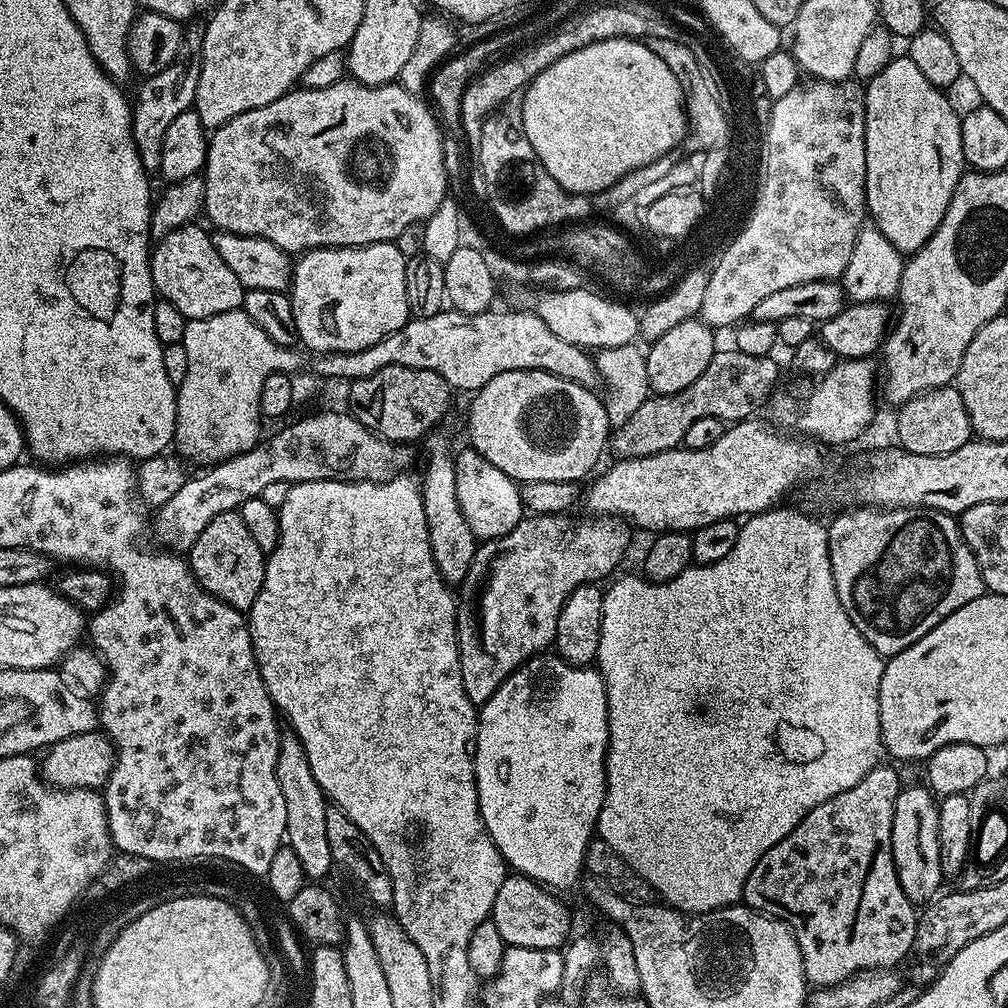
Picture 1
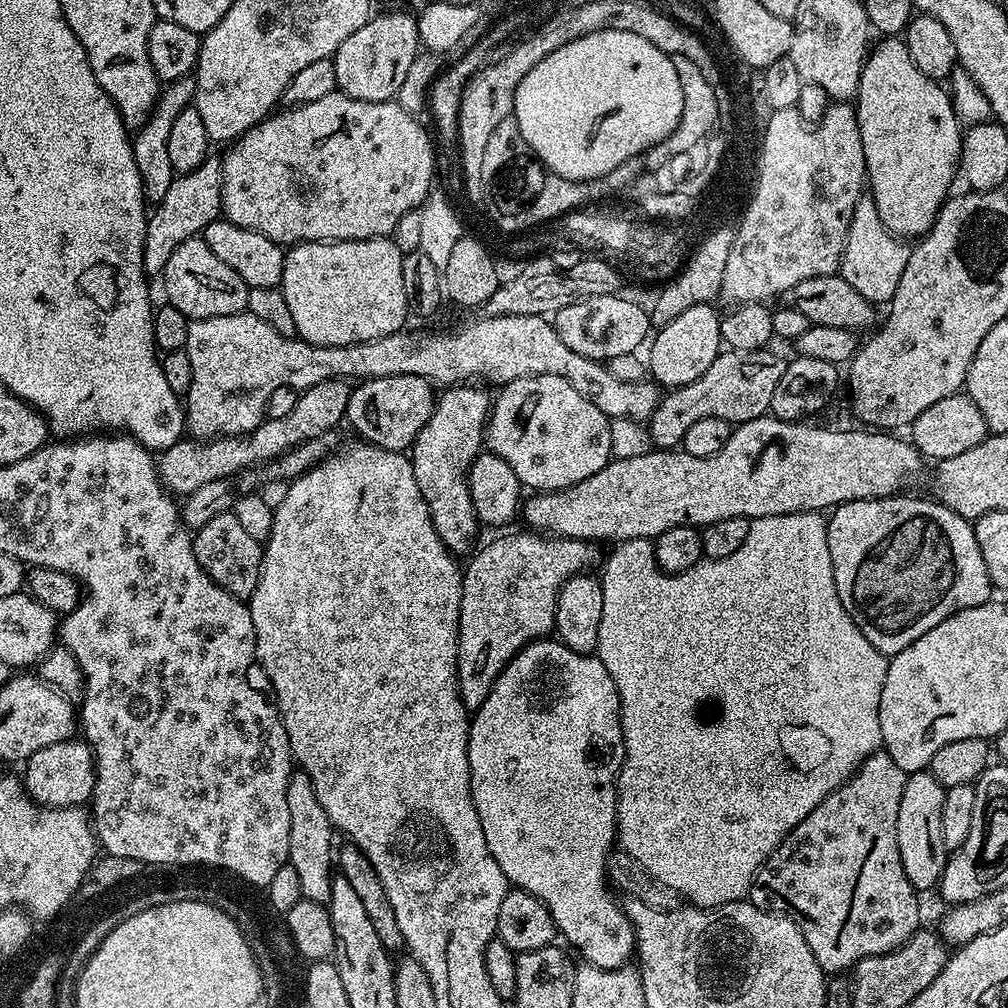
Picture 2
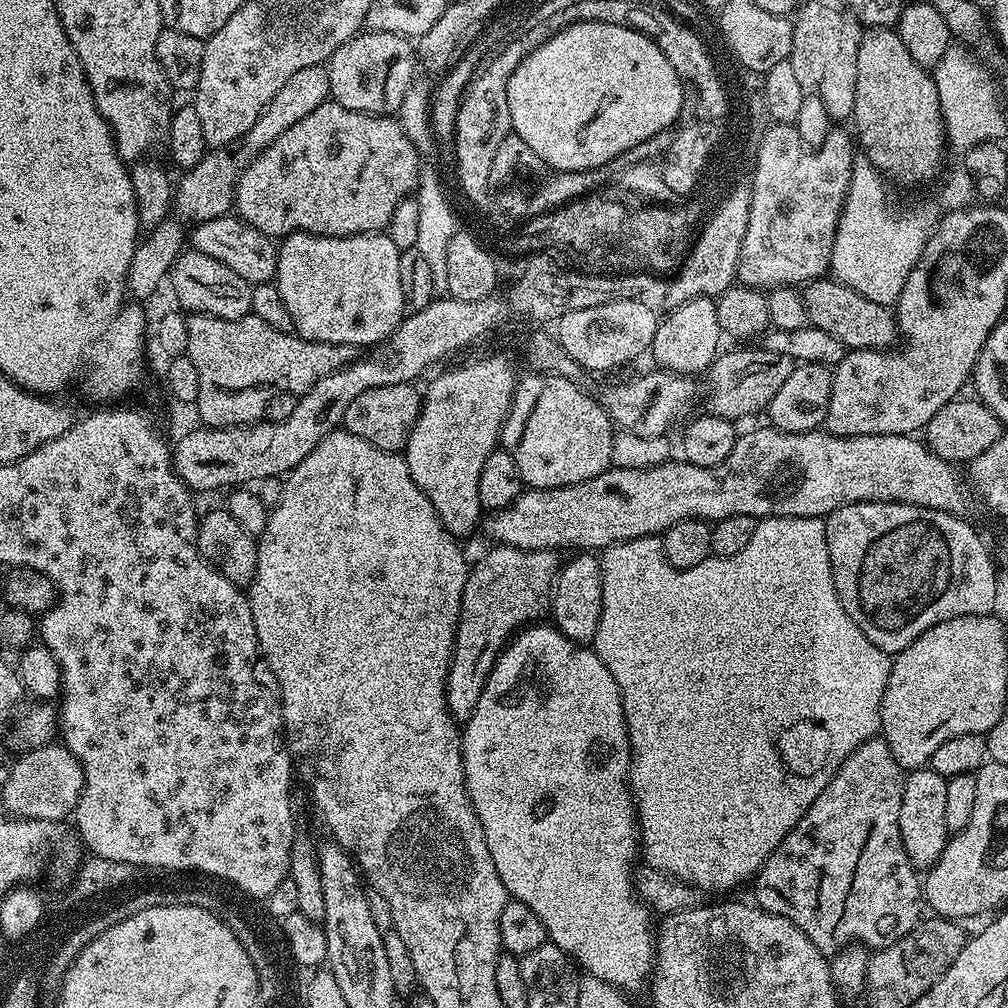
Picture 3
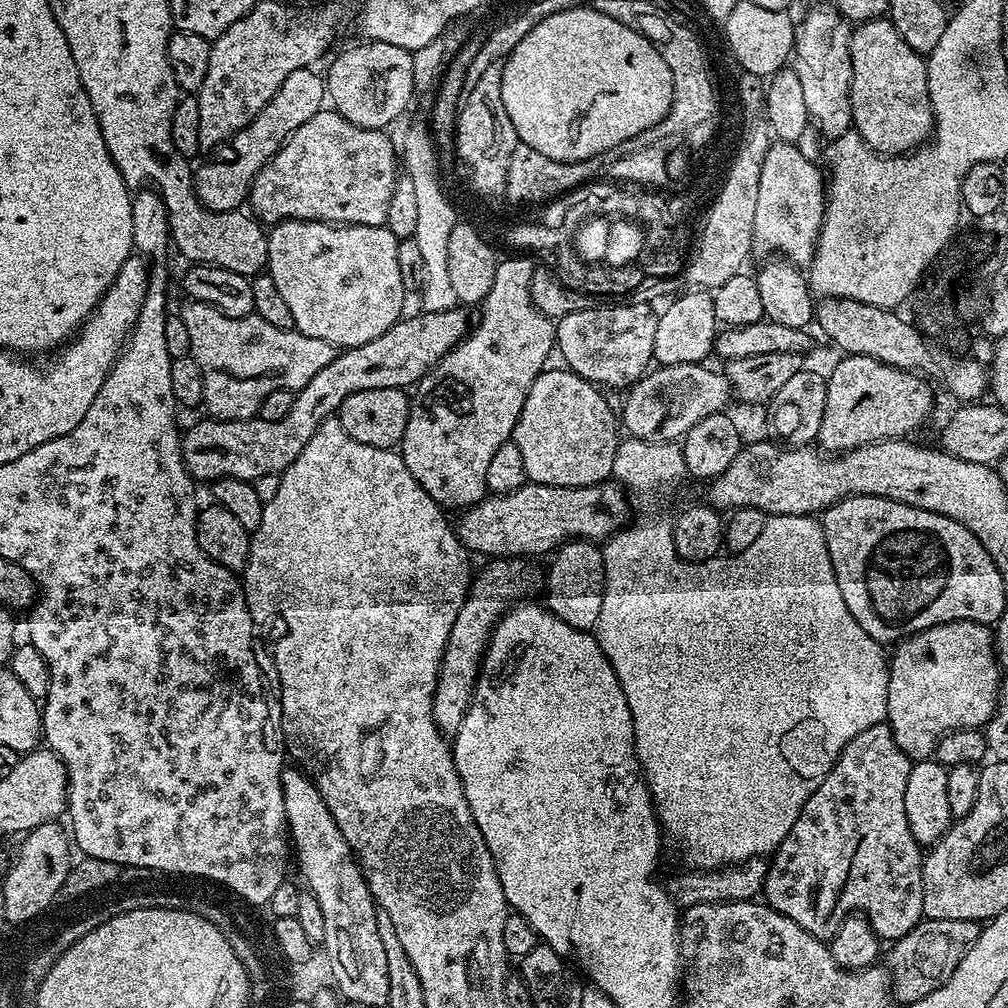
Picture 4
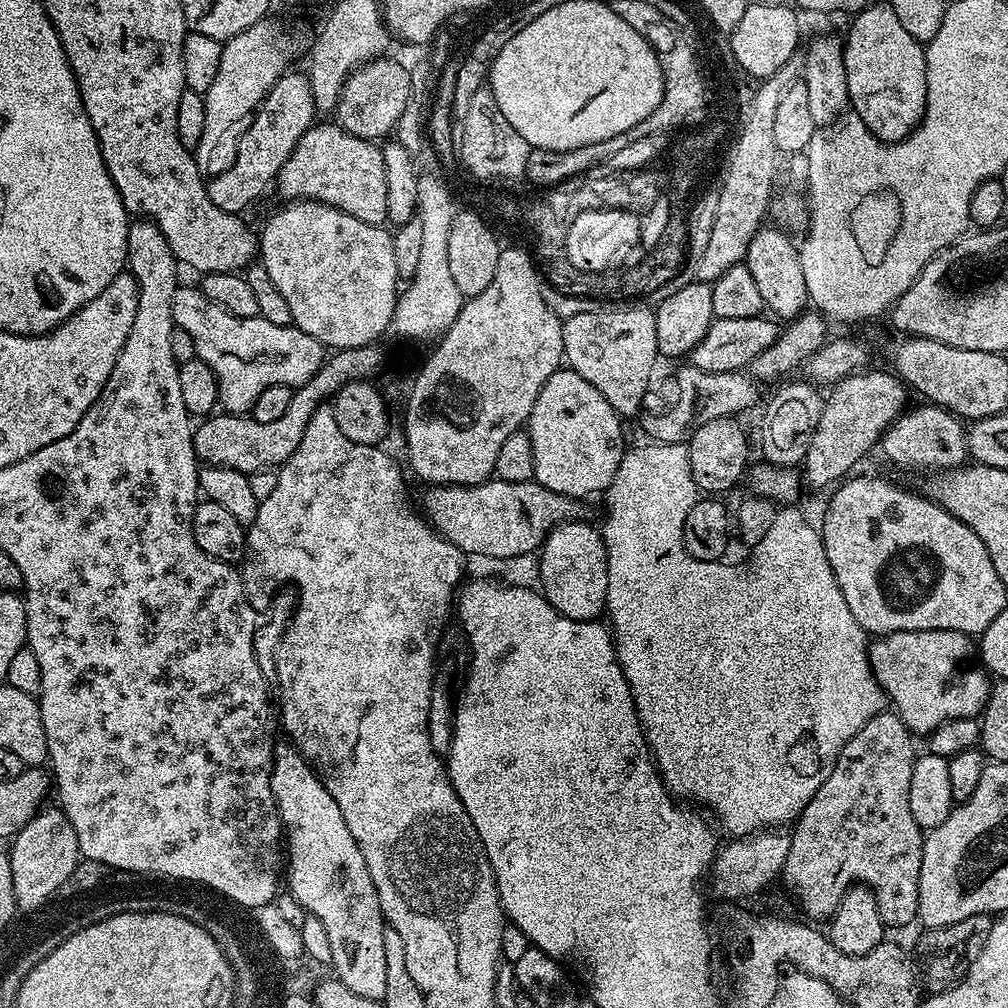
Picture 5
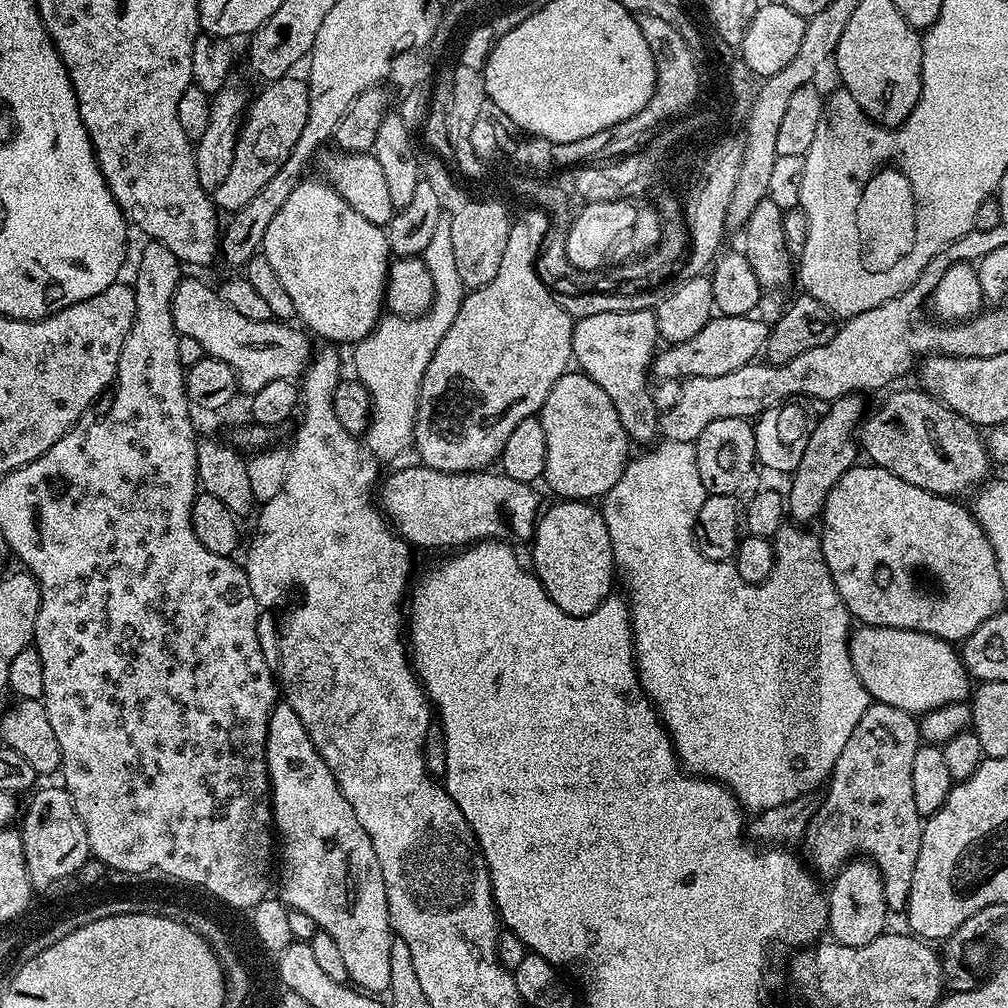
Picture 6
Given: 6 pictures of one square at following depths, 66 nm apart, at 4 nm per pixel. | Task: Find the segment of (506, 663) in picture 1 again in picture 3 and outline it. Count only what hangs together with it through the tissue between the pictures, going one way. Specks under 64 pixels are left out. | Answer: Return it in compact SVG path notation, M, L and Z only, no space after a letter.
M510 544L492 546L492 549L473 563L468 569L466 586L462 590L462 606L460 607L460 621L456 627L456 638L452 641L452 663L448 665L448 678L444 693L448 703L448 711L457 721L467 721L468 715L474 710L478 698L482 694L482 686L504 650L504 645L520 631L521 628L539 621L540 616L549 611L552 599L552 585L554 577L561 567L562 560L555 551L547 548L515 548Z

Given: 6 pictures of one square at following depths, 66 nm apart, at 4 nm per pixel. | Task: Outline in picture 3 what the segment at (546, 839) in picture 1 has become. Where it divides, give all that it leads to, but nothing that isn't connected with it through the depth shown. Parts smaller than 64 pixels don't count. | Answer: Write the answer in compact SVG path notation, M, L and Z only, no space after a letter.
M544 622L521 628L504 645L503 652L494 662L482 686L482 694L462 728L462 747L464 785L474 806L474 814L478 814L478 822L482 822L482 834L486 838L486 850L490 850L490 858L494 858L494 870L498 870L498 878L502 878L502 886L509 897L530 906L530 910L534 910L534 914L542 918L547 939L558 945L567 956L571 956L587 975L613 984L628 994L635 994L643 984L645 987L656 962L656 938L654 920L652 924L653 913L637 896L636 886L632 883L632 873L637 863L635 860L638 860L636 805L632 803L632 789L628 787L628 765L632 763L632 747L620 687L618 682L614 682L614 674L606 670L602 658L598 658L591 647L575 644L556 627L548 625L547 628Z

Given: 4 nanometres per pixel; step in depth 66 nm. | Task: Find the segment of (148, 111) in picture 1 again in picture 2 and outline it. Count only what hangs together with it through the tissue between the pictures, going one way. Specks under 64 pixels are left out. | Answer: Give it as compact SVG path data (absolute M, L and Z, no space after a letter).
M191 75L165 83L160 95L156 97L152 113L148 115L148 123L135 129L134 135L131 137L134 166L138 166L138 174L142 178L144 199L149 205L160 204L162 198L166 198L166 190L170 190L170 182L174 178L168 149L170 126L174 126L174 118L178 118L178 114L182 114L182 110L193 103L195 95L196 82Z

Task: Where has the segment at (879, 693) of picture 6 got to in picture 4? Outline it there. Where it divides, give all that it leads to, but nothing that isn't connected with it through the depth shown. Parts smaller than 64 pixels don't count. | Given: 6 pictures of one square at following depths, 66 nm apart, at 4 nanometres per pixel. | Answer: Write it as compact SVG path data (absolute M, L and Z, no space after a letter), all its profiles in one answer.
M951 620L938 626L930 626L924 632L916 632L912 636L906 636L895 645L895 648L896 653L891 653L888 666L888 719L886 723L894 734L894 742L908 755L909 760L915 762L929 759L935 753L936 743L940 741L945 732L953 732L959 728L983 729L987 725L988 719L996 713L996 699L1000 693L1002 669L996 659L994 632L989 625L966 622L965 620Z

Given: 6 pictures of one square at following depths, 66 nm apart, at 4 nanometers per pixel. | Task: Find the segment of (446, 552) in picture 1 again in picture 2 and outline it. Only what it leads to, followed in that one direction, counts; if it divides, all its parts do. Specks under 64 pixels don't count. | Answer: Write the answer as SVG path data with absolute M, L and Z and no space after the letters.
M480 386L445 387L439 393L436 409L432 411L432 416L426 422L426 426L418 430L416 440L410 449L414 478L418 482L418 490L422 490L422 498L426 498L426 506L430 510L430 522L434 522L434 530L438 530L440 541L457 558L467 557L477 547L476 531L481 531L482 528L480 521L476 518L476 507L468 489L468 471L474 458L480 455L482 445L485 443L489 411L490 396L487 396Z

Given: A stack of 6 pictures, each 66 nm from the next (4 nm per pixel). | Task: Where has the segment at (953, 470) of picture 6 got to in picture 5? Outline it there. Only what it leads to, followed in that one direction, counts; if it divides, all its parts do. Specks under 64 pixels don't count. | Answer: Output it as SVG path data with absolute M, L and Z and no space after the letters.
M931 402L921 405L921 408L909 407L901 412L899 418L885 430L882 437L885 458L904 468L928 468L924 470L943 470L963 465L968 456L965 425L946 408Z

